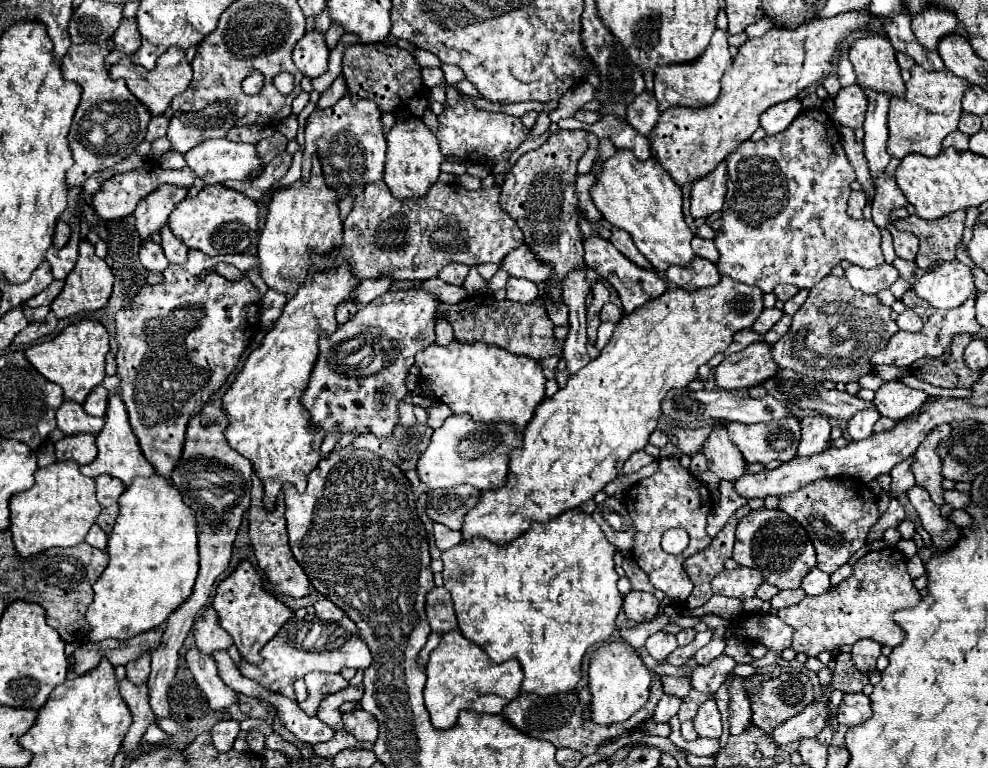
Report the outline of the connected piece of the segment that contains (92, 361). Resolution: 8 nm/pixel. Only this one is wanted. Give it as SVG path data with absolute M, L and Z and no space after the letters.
M80 320L76 324L66 326L54 340L34 344L26 350L26 360L34 364L34 368L50 382L60 384L66 400L74 400L84 404L86 396L104 380L104 358L110 350L108 332L96 320Z

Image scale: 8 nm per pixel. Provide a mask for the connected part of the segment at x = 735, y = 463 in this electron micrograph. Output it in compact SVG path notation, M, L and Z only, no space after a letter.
M716 428L704 444L704 456L708 458L708 470L712 470L720 480L736 482L746 474L748 462L742 452L728 440L728 434L722 428Z

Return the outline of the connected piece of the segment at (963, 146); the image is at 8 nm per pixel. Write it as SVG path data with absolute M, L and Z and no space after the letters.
M956 130L956 132L952 132L948 138L944 138L942 148L956 148L958 152L964 152L964 150L968 150L968 140L970 140L968 134Z

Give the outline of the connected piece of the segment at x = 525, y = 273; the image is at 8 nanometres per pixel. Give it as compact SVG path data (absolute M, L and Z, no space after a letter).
M524 246L510 250L500 268L514 278L526 278L536 284L544 282L548 276L548 268L544 268L544 264L540 264L540 260L536 260L536 256L532 256Z

